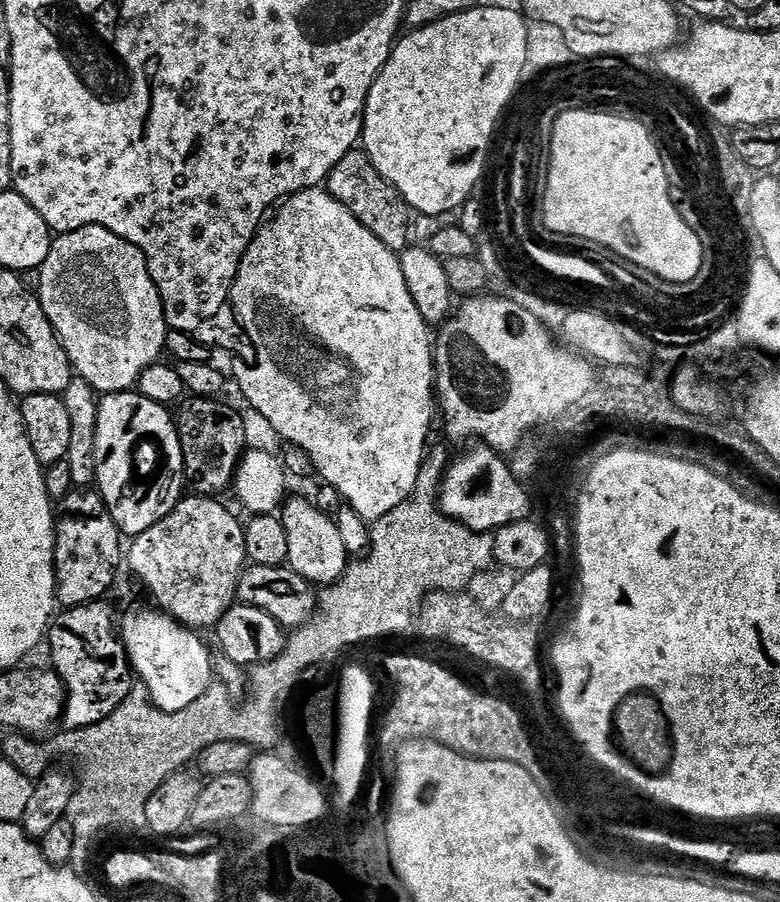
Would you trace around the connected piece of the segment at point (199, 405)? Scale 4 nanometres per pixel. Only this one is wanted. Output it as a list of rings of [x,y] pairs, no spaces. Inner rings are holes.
[[[188,398],[179,405],[175,417],[176,427],[180,429],[184,474],[189,485],[197,493],[215,497],[224,487],[236,479],[236,465],[245,451],[244,439],[248,432],[244,420],[228,404],[219,404],[216,398]]]

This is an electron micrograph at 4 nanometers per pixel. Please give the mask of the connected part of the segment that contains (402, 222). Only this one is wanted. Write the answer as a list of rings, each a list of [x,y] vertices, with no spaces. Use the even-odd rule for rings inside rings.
[[[352,149],[338,162],[327,178],[326,188],[391,252],[399,254],[409,247],[412,236],[411,208],[398,194],[397,188],[378,174],[377,168],[363,149]]]

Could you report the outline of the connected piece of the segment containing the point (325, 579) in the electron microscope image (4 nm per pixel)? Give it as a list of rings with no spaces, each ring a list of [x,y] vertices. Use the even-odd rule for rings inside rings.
[[[291,500],[282,508],[286,543],[290,545],[287,567],[313,586],[332,584],[340,579],[350,563],[350,555],[342,544],[336,521],[331,515],[319,512],[308,500]]]

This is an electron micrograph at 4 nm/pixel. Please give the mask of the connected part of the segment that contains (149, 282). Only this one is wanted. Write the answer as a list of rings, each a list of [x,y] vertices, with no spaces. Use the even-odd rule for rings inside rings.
[[[95,224],[59,233],[51,241],[49,253],[45,256],[46,262],[40,267],[40,305],[60,339],[60,345],[66,350],[73,373],[84,384],[88,383],[93,388],[89,389],[96,394],[135,389],[140,383],[142,370],[165,355],[170,331],[160,291],[150,274],[144,252],[118,238],[118,234]]]

